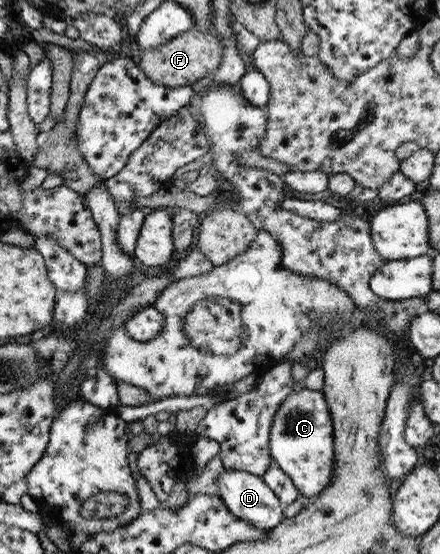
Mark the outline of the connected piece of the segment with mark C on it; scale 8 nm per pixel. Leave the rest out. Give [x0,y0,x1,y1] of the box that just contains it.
[268,387,333,501]

